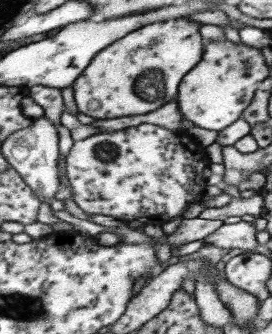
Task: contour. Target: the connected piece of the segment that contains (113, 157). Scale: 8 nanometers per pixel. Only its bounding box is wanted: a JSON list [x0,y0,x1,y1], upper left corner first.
[65,123,210,223]

